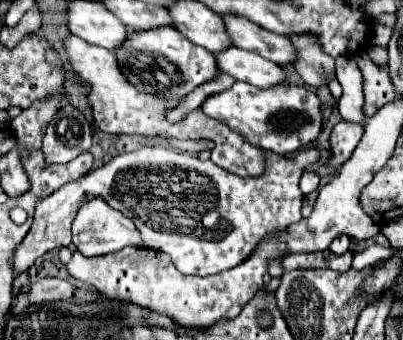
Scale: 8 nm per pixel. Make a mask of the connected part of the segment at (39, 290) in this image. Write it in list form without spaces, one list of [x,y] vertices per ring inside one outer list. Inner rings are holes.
[[[40,278],[32,282],[26,290],[24,296],[28,302],[54,302],[54,300],[68,300],[74,294],[74,286],[68,280],[62,278]]]

